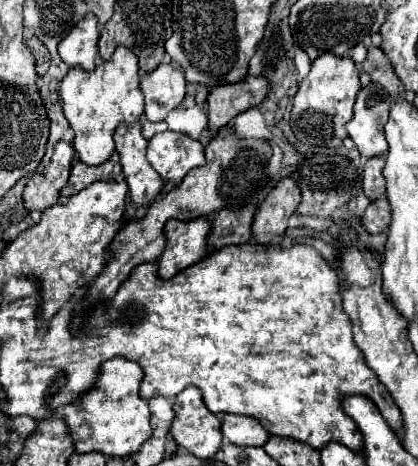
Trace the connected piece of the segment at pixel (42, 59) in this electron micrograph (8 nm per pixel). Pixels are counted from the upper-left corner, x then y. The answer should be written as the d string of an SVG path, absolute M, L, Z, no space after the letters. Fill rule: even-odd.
M30 38L26 44L28 44L28 48L32 50L32 54L36 58L36 72L38 72L38 76L44 76L48 66L50 66L50 54L48 54L46 46L42 46L38 42L38 38Z

